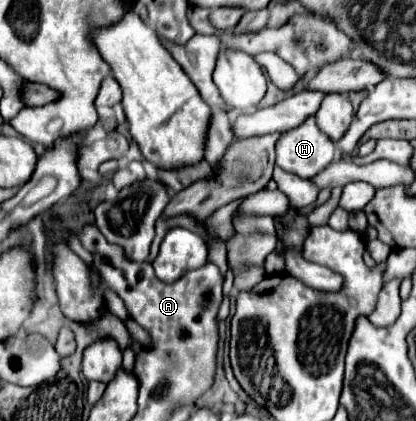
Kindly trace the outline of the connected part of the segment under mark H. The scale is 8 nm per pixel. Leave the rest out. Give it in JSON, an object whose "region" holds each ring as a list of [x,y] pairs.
{"region":[[[310,116],[300,128],[288,130],[276,144],[276,164],[300,178],[314,178],[334,160],[334,142],[316,126]]]}

